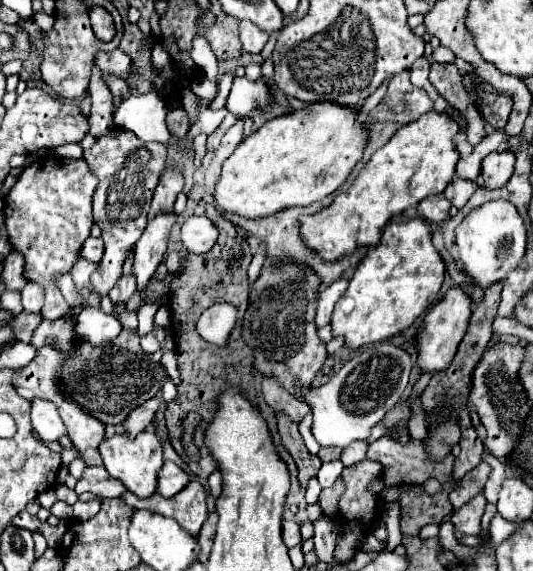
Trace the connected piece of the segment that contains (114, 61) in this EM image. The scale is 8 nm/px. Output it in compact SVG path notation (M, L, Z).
M116 49L110 53L98 53L96 55L96 65L100 67L102 73L112 73L124 81L128 81L130 71L132 71L132 59L124 51Z

